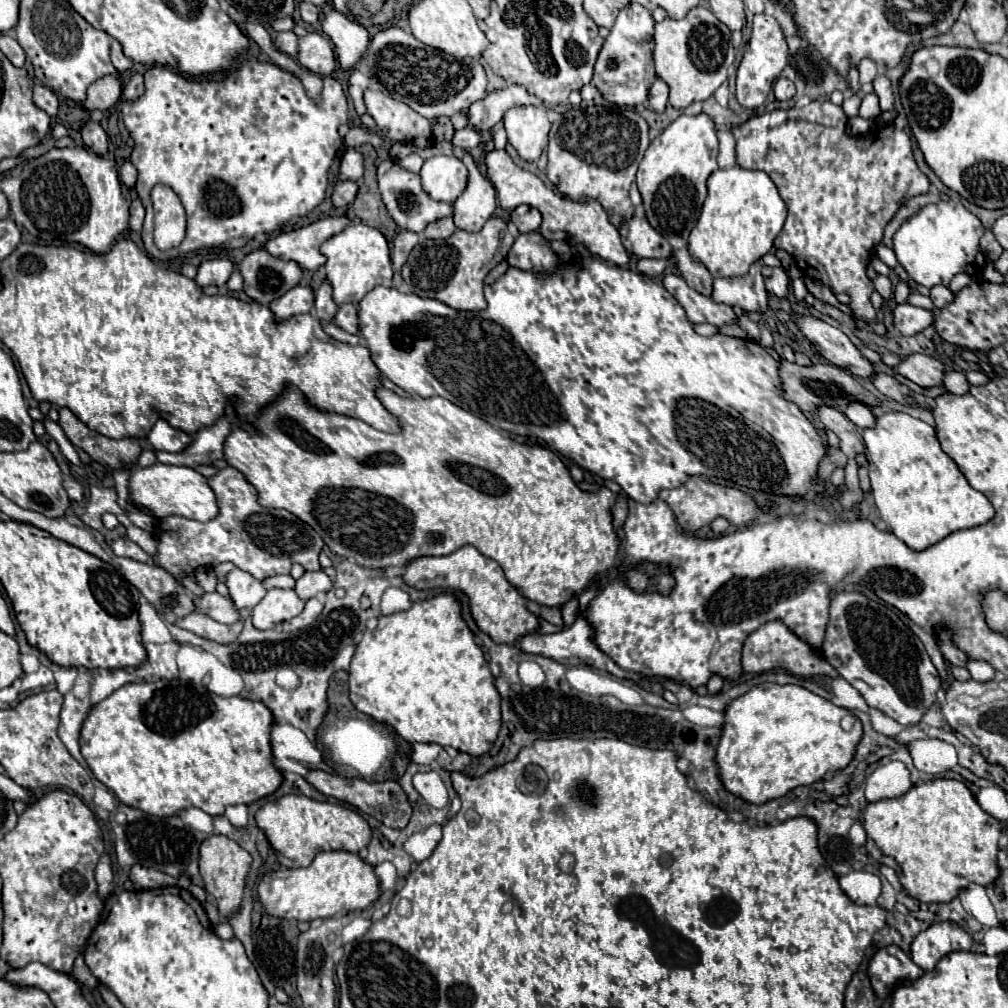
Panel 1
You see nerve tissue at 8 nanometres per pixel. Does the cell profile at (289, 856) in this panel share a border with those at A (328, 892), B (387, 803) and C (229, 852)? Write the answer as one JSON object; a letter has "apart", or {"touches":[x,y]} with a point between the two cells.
{"A":{"touches":[316,854]},"B":{"touches":[355,809]},"C":"apart"}

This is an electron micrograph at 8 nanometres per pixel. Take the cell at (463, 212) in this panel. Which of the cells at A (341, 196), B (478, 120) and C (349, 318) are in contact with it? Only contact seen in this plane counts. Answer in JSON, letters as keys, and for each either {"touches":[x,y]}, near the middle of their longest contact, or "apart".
{"A":"apart","B":"apart","C":"apart"}

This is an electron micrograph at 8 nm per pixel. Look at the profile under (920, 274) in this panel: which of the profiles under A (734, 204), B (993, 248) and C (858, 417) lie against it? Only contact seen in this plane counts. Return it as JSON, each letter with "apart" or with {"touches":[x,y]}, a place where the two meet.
{"A":"apart","B":{"touches":[980,247]},"C":"apart"}

